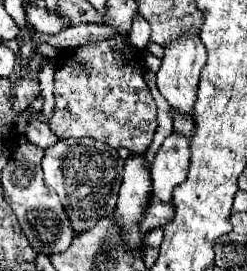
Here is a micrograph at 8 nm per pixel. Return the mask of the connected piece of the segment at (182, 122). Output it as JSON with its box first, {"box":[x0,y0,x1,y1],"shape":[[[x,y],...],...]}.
{"box":[172,111,192,135],"shape":[[[172,111],[172,119],[174,119],[174,129],[176,131],[184,131],[184,135],[192,135],[192,115],[188,115],[188,119],[180,119],[180,115],[176,115],[176,111]]]}

